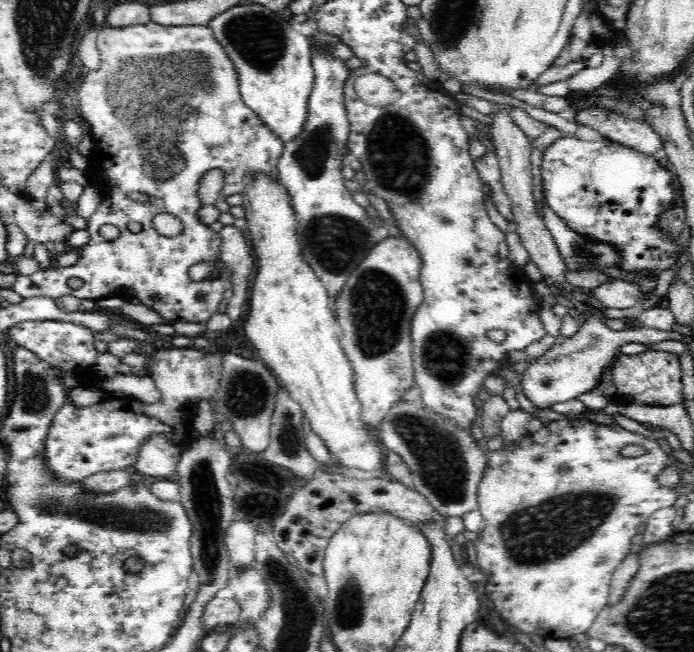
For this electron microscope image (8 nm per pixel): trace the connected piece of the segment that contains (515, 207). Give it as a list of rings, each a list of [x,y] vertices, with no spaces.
[[[496,113],[488,118],[490,124],[491,138],[495,145],[495,153],[499,160],[501,170],[501,182],[503,188],[511,202],[513,222],[512,230],[519,234],[521,244],[529,252],[529,258],[538,267],[542,280],[552,280],[552,282],[562,282],[566,276],[566,265],[554,237],[547,229],[544,219],[536,209],[534,199],[534,176],[532,175],[532,147],[531,140],[525,132],[512,120],[509,113]]]

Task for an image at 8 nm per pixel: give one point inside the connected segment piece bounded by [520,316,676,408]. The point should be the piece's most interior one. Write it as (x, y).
(573, 366)

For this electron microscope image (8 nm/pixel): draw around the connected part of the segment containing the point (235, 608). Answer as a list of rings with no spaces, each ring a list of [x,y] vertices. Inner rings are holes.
[[[228,589],[220,590],[210,602],[206,602],[204,616],[202,616],[204,630],[212,634],[218,625],[234,625],[238,623],[240,614],[242,614],[242,607],[238,600],[229,594]]]

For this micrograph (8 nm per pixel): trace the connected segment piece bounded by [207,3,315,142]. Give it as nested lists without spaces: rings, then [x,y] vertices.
[[[238,3],[211,18],[207,25],[234,61],[246,106],[282,141],[290,142],[296,138],[306,122],[315,77],[309,37],[292,28],[286,13],[274,13],[268,7],[254,3]]]

